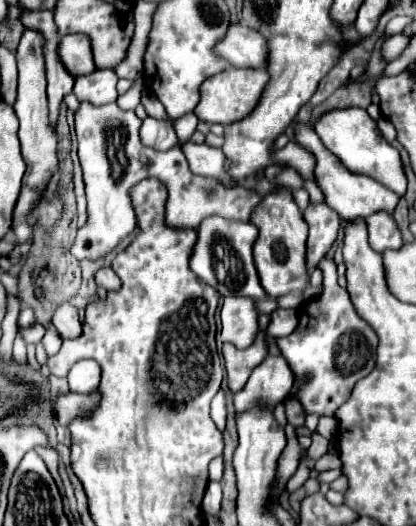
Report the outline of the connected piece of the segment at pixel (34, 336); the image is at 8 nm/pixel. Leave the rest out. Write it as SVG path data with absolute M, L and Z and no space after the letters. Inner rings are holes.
M35 324L30 328L21 328L21 333L26 343L37 343L45 334L45 328L40 324Z

